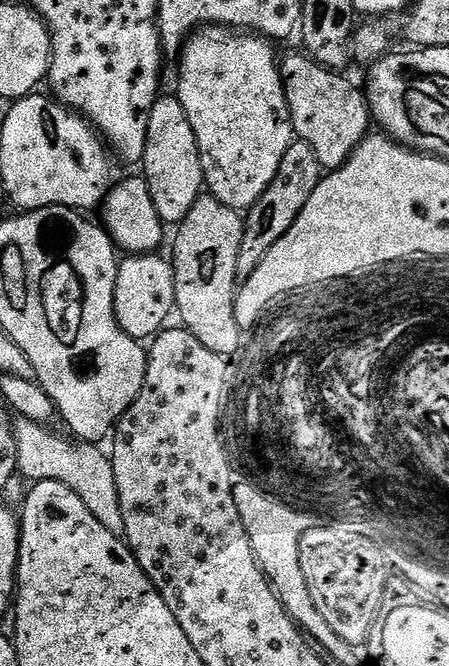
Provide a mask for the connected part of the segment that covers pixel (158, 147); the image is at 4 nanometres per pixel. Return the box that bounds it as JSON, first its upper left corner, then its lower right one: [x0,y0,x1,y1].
[142,95,205,226]

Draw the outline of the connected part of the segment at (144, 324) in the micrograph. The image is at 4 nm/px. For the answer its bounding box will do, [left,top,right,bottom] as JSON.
[114,254,176,342]

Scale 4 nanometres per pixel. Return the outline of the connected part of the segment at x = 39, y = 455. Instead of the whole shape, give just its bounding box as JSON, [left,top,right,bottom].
[14,419,123,534]

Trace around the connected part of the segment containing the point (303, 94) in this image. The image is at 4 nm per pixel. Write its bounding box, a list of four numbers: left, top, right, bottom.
[278,50,370,169]

